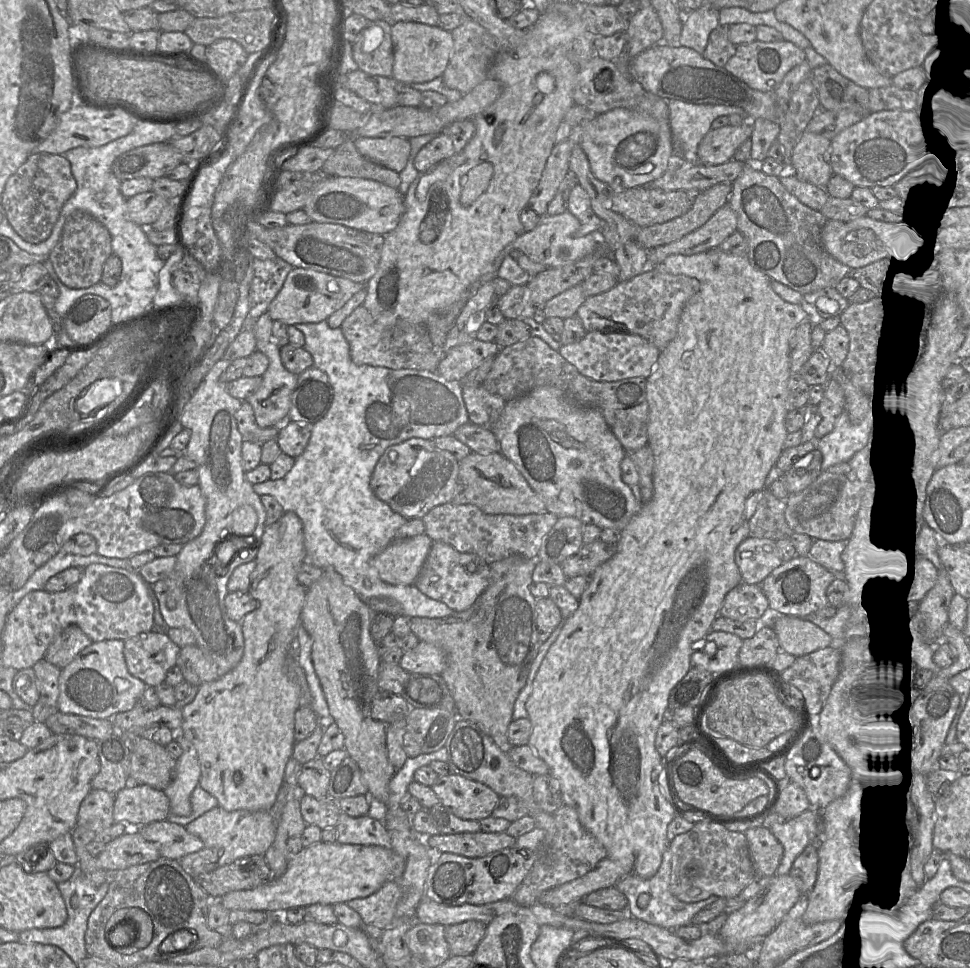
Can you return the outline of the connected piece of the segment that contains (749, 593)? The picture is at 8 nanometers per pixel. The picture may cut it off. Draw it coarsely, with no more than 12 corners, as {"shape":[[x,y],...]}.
{"shape":[[740,583],[719,614],[759,620],[769,609],[760,584]]}

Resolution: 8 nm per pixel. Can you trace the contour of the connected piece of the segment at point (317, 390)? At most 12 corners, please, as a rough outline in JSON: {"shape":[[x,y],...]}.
{"shape":[[311,366],[297,376],[287,418],[312,425],[333,389]]}

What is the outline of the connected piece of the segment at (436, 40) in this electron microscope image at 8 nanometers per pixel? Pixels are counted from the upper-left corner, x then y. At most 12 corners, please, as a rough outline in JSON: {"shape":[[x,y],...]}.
{"shape":[[391,26],[392,77],[424,83],[443,75],[451,32]]}

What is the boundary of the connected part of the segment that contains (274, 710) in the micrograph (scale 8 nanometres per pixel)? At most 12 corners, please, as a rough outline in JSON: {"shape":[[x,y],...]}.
{"shape":[[302,522],[265,526],[243,656],[181,708],[199,784],[271,809],[293,755],[286,673],[306,588]]}

